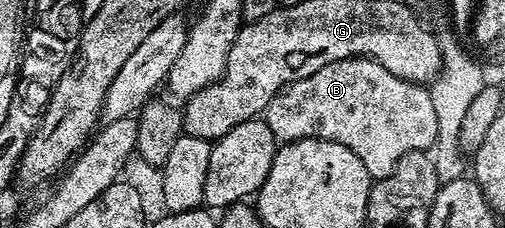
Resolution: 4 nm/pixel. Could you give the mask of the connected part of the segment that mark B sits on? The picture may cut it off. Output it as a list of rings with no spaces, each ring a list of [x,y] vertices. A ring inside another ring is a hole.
[[[344,59],[323,65],[319,73],[311,73],[311,77],[303,77],[284,88],[265,106],[263,118],[273,136],[281,143],[293,143],[296,139],[326,139],[347,145],[347,149],[351,149],[351,153],[363,161],[373,181],[390,175],[397,162],[407,153],[428,152],[437,139],[435,105],[431,105],[429,87],[400,79],[374,59]]]

